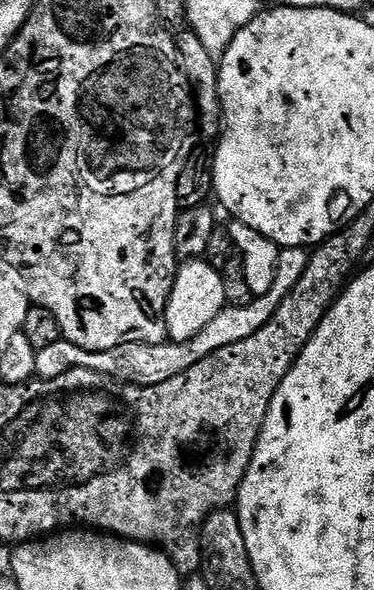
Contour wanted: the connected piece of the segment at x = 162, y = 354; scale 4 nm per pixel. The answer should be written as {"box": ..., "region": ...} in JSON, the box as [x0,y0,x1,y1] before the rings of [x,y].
{"box":[35,249,309,385],"region":[[[281,249],[279,263],[275,271],[275,283],[267,295],[254,297],[250,305],[229,305],[221,309],[203,331],[199,331],[189,341],[169,341],[163,345],[148,345],[147,343],[123,343],[107,351],[87,351],[75,343],[59,340],[51,347],[37,351],[35,359],[35,374],[40,380],[55,379],[55,375],[63,375],[72,369],[86,369],[101,373],[105,377],[113,377],[116,381],[124,381],[126,385],[158,385],[167,383],[167,379],[175,379],[175,375],[183,375],[195,363],[199,363],[207,355],[219,351],[223,347],[231,347],[231,343],[239,343],[239,339],[247,339],[259,331],[275,315],[279,303],[299,283],[303,271],[307,271],[309,253],[305,249]]]}

